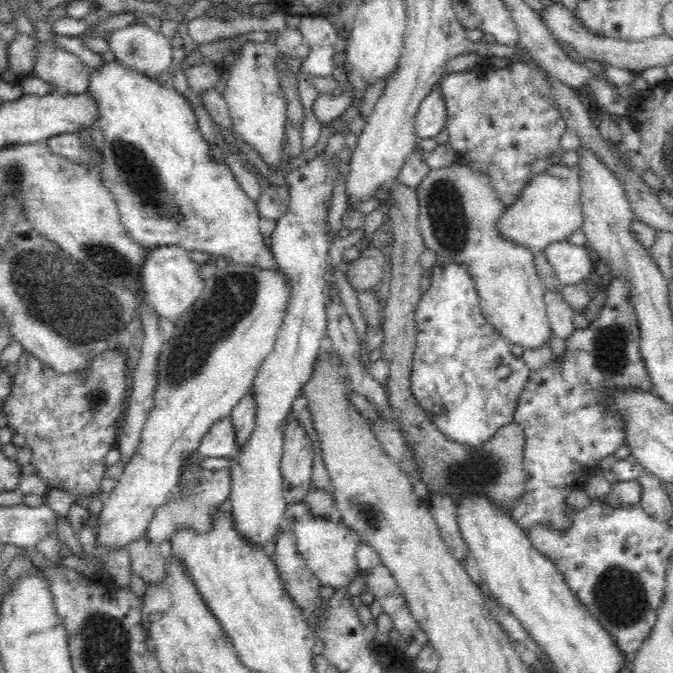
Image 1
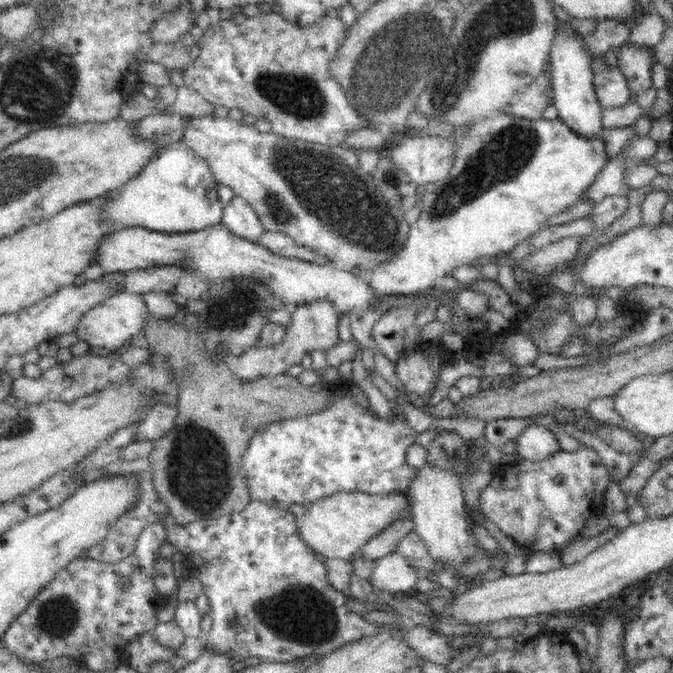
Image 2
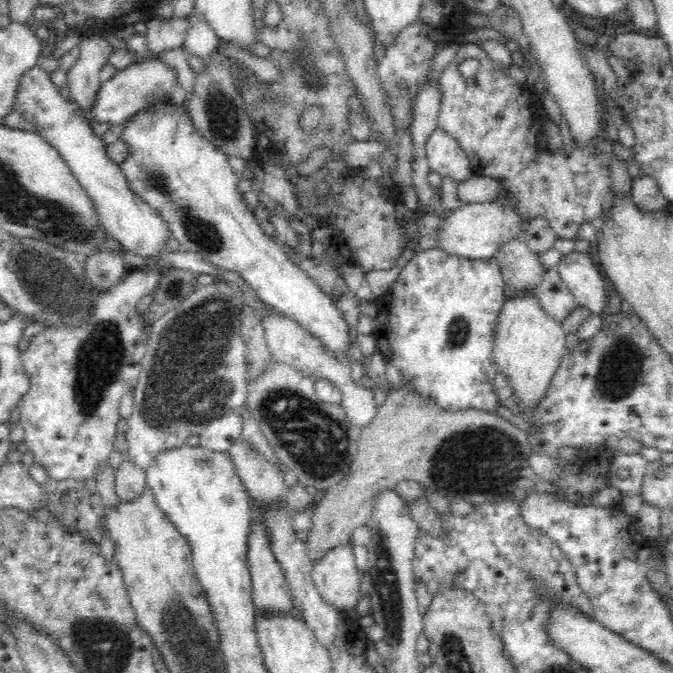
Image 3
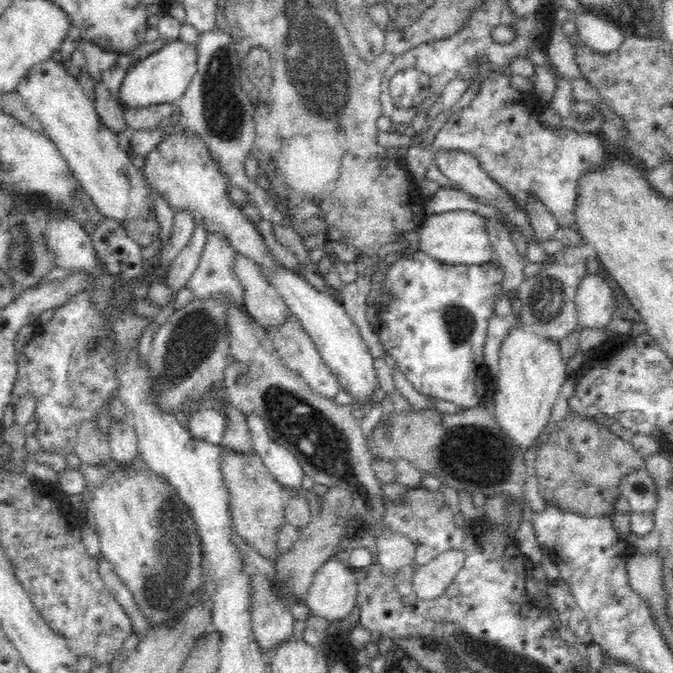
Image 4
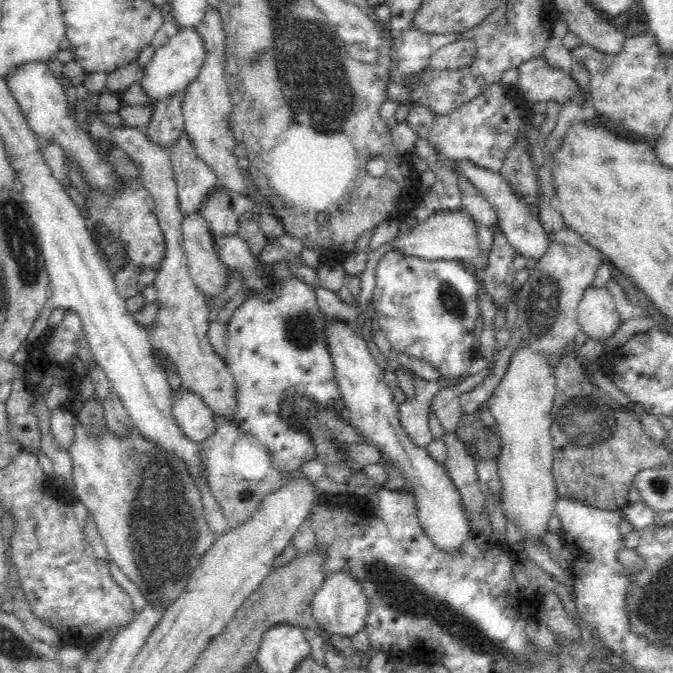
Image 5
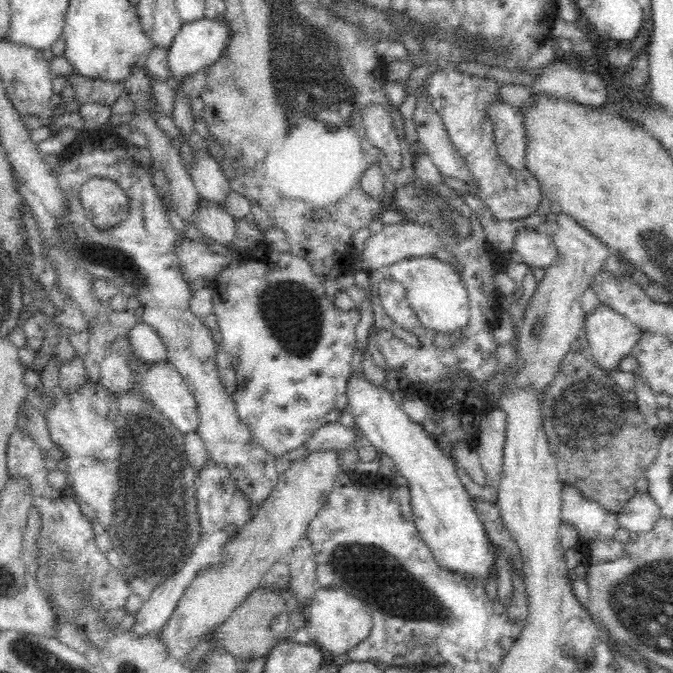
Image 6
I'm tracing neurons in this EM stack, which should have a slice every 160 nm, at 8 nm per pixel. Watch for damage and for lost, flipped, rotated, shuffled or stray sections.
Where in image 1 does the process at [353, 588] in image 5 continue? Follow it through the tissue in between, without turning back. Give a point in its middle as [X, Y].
[329, 548]

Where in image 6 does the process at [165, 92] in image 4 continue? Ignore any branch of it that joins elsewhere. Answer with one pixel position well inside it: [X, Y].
[200, 44]

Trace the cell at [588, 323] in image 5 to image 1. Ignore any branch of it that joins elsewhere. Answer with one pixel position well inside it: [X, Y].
[571, 263]

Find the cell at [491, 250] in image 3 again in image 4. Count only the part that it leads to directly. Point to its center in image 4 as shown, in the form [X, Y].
[455, 237]

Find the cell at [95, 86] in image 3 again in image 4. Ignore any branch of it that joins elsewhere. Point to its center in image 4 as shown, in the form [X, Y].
[110, 113]

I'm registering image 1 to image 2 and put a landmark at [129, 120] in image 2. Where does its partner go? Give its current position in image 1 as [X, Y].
[130, 554]

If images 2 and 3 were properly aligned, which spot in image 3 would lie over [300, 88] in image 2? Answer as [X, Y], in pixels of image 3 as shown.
[90, 385]

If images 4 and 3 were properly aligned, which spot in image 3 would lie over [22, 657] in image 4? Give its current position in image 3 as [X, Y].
[30, 665]

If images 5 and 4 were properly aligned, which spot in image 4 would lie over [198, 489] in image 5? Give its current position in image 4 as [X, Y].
[194, 486]

